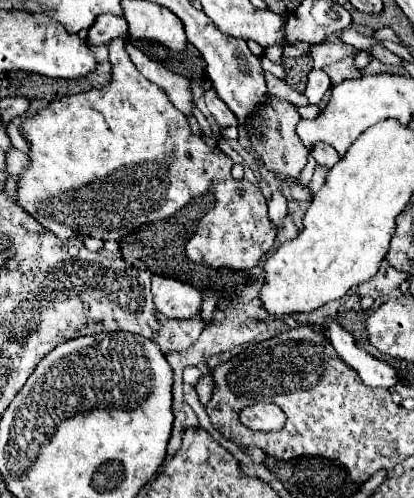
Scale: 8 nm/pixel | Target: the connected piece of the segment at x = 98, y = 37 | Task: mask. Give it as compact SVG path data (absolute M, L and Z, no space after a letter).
M99 15L89 29L89 43L91 45L101 45L101 43L111 43L113 39L125 37L127 33L127 23L125 17L117 15Z

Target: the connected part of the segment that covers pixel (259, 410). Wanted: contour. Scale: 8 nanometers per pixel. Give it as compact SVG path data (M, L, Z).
M257 403L251 407L245 407L241 411L241 421L251 427L251 429L259 429L259 431L271 431L281 427L281 423L285 421L283 411L273 405L273 403Z

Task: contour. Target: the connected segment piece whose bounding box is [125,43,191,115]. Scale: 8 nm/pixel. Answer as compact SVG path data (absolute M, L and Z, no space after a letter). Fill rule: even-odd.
M125 45L133 65L141 75L145 75L149 81L157 83L171 99L171 103L185 115L191 115L191 91L189 91L189 79L165 69L163 65L155 63L153 59L145 57L137 47Z

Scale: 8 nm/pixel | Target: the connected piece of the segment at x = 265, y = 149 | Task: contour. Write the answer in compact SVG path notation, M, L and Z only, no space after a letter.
M271 97L269 99L269 107L261 107L261 111L257 111L257 115L253 115L253 119L249 119L245 129L249 133L253 149L259 153L263 165L269 171L277 171L281 181L285 183L285 187L289 187L289 191L295 197L295 201L299 205L303 205L309 199L311 191L309 191L309 187L299 185L295 179L297 179L299 171L305 167L305 163L307 163L309 149L295 135L297 121L299 121L299 113L297 113L297 109L289 101L281 101L277 97Z

